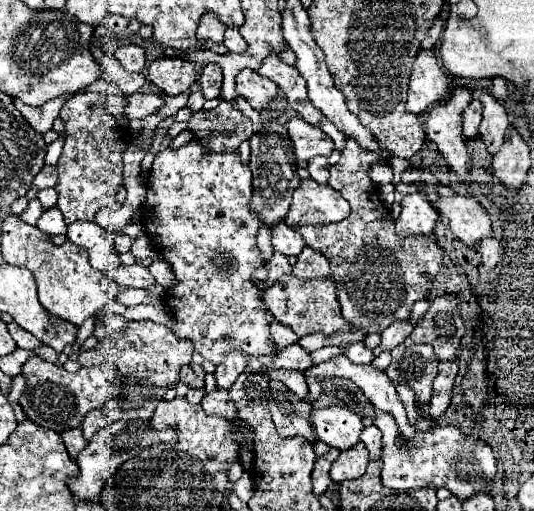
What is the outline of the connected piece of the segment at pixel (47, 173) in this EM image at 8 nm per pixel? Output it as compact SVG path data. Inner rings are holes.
M45 165L39 175L35 177L33 185L37 189L43 189L43 187L55 187L57 185L57 167L55 165Z

